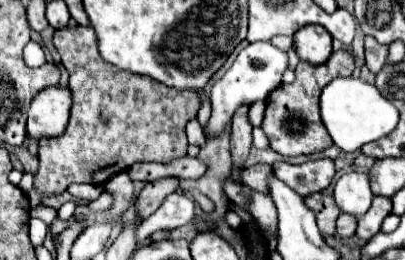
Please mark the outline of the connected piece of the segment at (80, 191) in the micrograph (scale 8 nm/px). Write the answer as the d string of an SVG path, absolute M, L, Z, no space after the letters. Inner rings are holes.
M71 185L69 189L67 189L73 197L77 197L77 199L83 199L83 201L93 201L93 199L97 199L101 193L103 193L103 185Z

